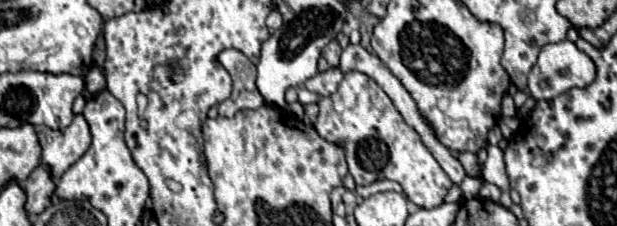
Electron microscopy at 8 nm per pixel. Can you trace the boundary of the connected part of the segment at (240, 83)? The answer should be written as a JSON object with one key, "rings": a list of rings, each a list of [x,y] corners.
{"rings":[[[224,50],[218,56],[220,64],[230,72],[234,90],[228,100],[218,106],[220,116],[234,116],[246,108],[260,108],[264,106],[264,98],[256,88],[256,66],[238,50]]]}

